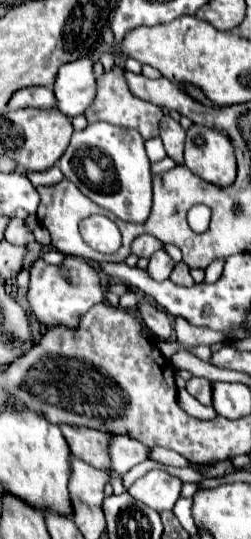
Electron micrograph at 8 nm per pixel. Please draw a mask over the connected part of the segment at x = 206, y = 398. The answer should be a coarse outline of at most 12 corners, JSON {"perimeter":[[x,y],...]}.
{"perimeter":[[191,378],[185,388],[203,406],[211,406],[211,382]]}

